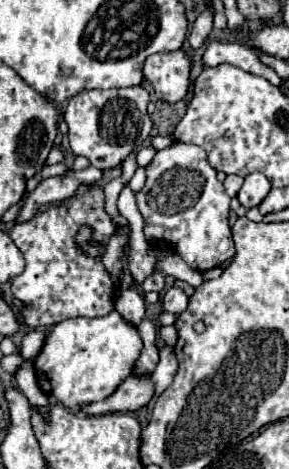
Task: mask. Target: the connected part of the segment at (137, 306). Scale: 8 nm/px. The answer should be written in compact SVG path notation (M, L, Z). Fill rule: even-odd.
M131 285L131 287L123 289L123 291L117 295L115 309L117 309L127 321L133 321L133 325L139 325L141 319L145 317L145 299L143 299L141 291L139 291L135 285Z

